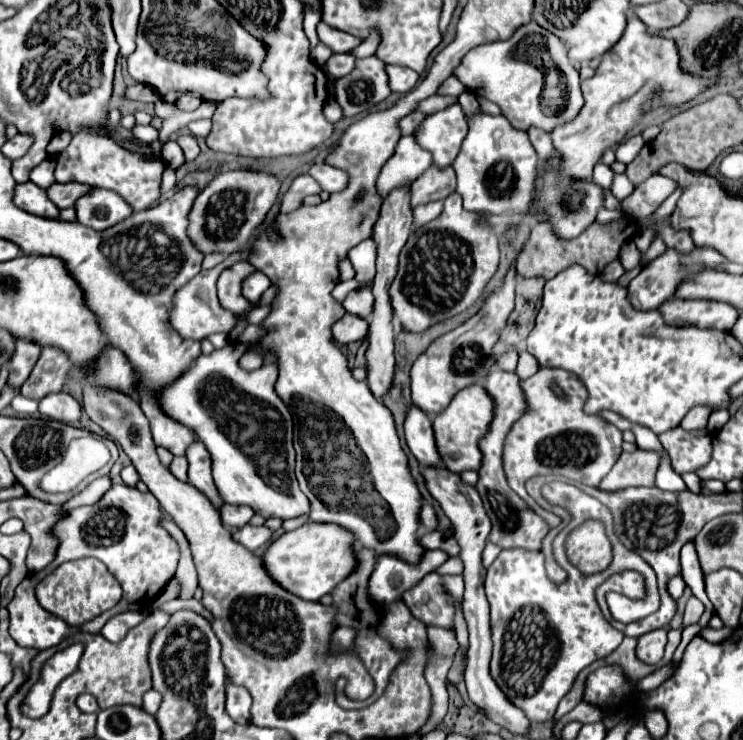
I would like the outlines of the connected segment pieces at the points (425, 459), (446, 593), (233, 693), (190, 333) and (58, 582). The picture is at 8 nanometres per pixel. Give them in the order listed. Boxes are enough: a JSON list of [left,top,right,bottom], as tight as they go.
[[404,406,440,466],[402,572,464,626],[226,678,252,724],[170,264,238,340],[35,558,120,626]]

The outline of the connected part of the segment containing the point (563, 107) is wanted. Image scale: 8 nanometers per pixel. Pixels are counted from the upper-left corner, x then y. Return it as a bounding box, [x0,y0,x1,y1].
[454,22,584,132]

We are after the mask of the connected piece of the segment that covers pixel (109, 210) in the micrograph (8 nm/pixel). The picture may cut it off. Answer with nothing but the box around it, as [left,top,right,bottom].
[76,188,132,230]

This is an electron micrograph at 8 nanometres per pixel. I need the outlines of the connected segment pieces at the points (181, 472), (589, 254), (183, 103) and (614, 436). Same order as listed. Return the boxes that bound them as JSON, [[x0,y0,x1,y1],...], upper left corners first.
[[168,456,188,482],[518,218,636,280],[176,94,202,110],[504,370,622,528]]

